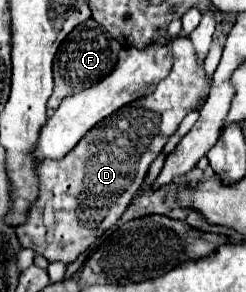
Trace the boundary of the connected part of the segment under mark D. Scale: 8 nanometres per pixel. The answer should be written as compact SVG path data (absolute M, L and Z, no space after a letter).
M177 36L169 42L169 46L175 58L173 70L165 80L159 82L153 94L139 98L101 120L77 142L77 146L69 154L63 156L63 160L49 158L47 162L41 162L37 166L39 198L29 212L29 222L17 226L17 238L23 248L31 248L37 256L45 256L47 262L71 264L77 260L81 252L85 252L105 230L109 230L123 216L131 200L141 190L141 184L149 172L151 162L163 152L167 138L175 134L177 126L191 110L199 108L199 100L205 98L211 90L211 80L205 78L205 70L195 58L191 40L187 36Z

